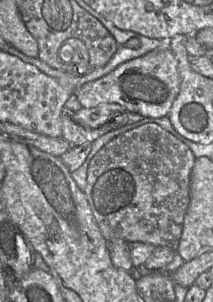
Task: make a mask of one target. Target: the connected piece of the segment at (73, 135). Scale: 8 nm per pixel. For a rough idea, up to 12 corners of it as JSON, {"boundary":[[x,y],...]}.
{"boundary":[[61,111],[61,138],[71,146],[92,143],[128,123],[126,112],[98,128],[83,127],[74,111]]}

